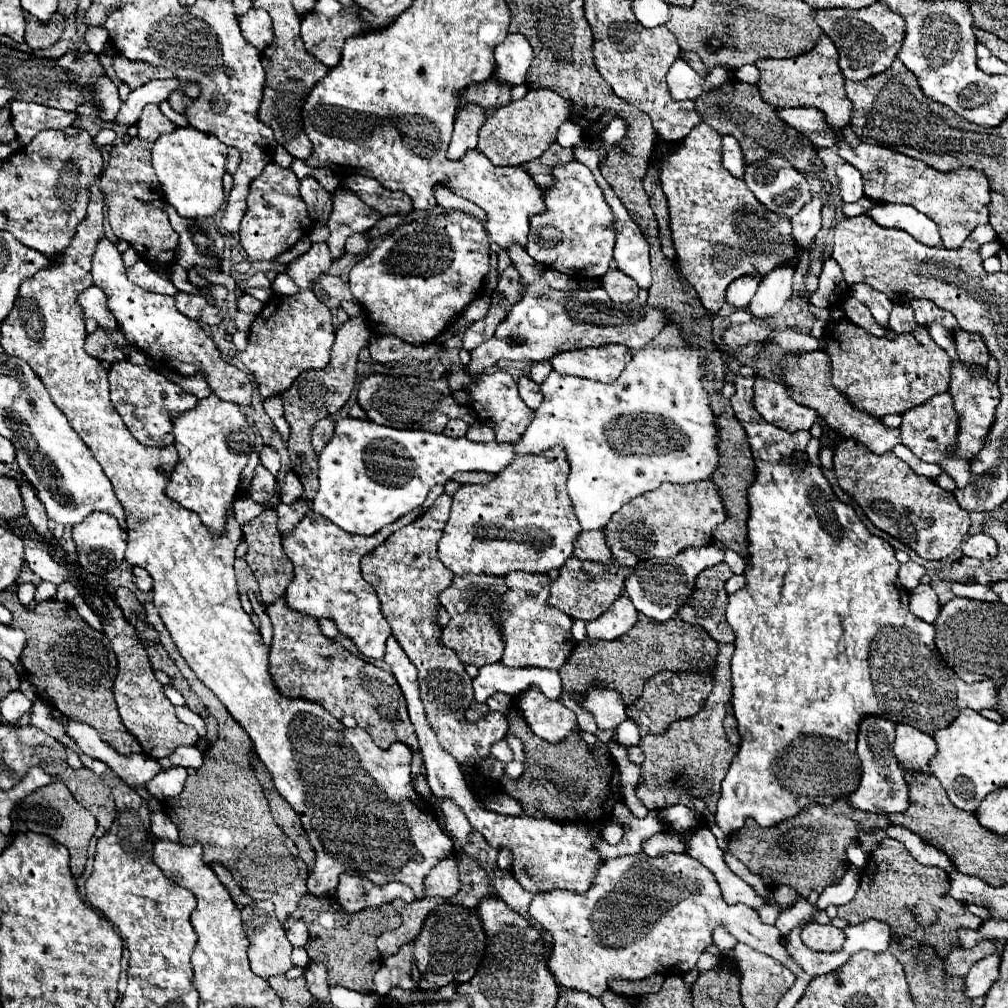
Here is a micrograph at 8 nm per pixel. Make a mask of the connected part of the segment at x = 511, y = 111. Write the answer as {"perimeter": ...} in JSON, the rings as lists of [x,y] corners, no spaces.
{"perimeter":[[[530,89],[520,101],[512,101],[504,107],[492,111],[480,133],[478,133],[478,151],[488,159],[496,159],[496,165],[524,165],[528,159],[540,157],[554,141],[558,127],[568,121],[570,103],[562,99],[552,89]]]}

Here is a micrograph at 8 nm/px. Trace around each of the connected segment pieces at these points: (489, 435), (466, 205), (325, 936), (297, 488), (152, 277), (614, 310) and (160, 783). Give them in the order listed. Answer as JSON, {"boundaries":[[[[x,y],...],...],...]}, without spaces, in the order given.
{"boundaries":[[[[474,423],[474,425],[468,429],[466,437],[468,437],[470,441],[494,441],[494,431],[492,431],[490,427],[482,425],[482,423]]],[[[444,186],[435,187],[435,197],[437,204],[446,210],[461,210],[470,213],[479,220],[484,220],[484,223],[487,222],[487,215],[483,209],[462,197],[458,197]]],[[[306,893],[298,903],[298,909],[284,923],[284,929],[288,929],[298,919],[302,919],[310,931],[310,939],[306,943],[308,957],[326,965],[330,985],[340,985],[358,993],[374,993],[372,977],[382,965],[382,957],[376,949],[376,939],[382,931],[398,927],[402,923],[400,913],[390,903],[350,915],[342,913],[338,901],[334,901],[332,897],[312,897],[310,893]]],[[[288,471],[280,487],[280,501],[286,505],[292,505],[294,501],[298,501],[300,495],[302,495],[302,483],[298,481],[298,477],[294,477],[292,471]]],[[[138,261],[136,265],[126,269],[126,275],[132,283],[148,289],[148,291],[156,291],[156,293],[164,293],[164,295],[174,295],[178,293],[178,289],[174,287],[174,283],[170,279],[162,279],[158,273],[154,273],[144,261]]],[[[518,245],[510,251],[510,259],[520,273],[522,295],[512,305],[506,319],[498,325],[494,337],[470,351],[472,361],[466,369],[470,375],[486,373],[486,369],[496,365],[500,359],[534,363],[552,359],[562,351],[600,347],[606,343],[620,343],[630,349],[640,349],[670,323],[668,315],[662,309],[650,307],[648,303],[640,305],[638,299],[630,303],[614,303],[608,299],[608,293],[602,287],[596,287],[592,291],[552,289],[542,277],[546,267],[534,261],[524,249],[518,249]]],[[[172,767],[172,769],[166,769],[158,775],[162,775],[162,777],[154,777],[146,783],[146,791],[152,797],[156,797],[158,801],[166,801],[170,797],[180,795],[182,787],[184,787],[184,781],[188,777],[184,767]]]]}

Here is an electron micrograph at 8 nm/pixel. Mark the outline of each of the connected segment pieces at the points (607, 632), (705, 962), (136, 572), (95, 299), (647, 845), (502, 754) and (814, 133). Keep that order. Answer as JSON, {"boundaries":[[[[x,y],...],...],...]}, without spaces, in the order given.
{"boundaries":[[[[622,595],[622,597],[618,597],[618,601],[606,613],[602,613],[602,617],[586,623],[588,641],[618,639],[628,629],[632,629],[632,625],[636,621],[638,621],[636,607],[632,605],[632,601],[626,595]]],[[[704,951],[704,953],[700,955],[700,959],[698,959],[698,965],[696,965],[696,969],[698,969],[698,971],[708,971],[708,969],[712,969],[712,967],[718,963],[718,959],[720,959],[720,955]]],[[[132,567],[132,575],[134,575],[134,585],[140,589],[140,591],[150,591],[150,575],[144,571],[144,569],[138,569],[138,567]]],[[[86,289],[78,297],[78,303],[84,309],[84,317],[94,319],[100,327],[106,327],[106,329],[116,327],[116,319],[106,305],[106,295],[104,295],[102,289]]],[[[658,833],[658,835],[652,835],[650,839],[646,839],[642,843],[642,851],[648,855],[648,857],[658,857],[666,851],[686,851],[684,847],[684,841],[680,839],[680,835],[676,833]]],[[[502,739],[502,741],[498,741],[498,743],[494,743],[490,753],[492,753],[492,755],[498,759],[498,761],[502,761],[504,765],[512,761],[512,751],[510,751],[510,747],[506,745],[506,741],[504,741],[504,739]]],[[[796,107],[796,109],[776,109],[776,113],[786,125],[806,135],[812,141],[812,145],[816,147],[834,145],[834,133],[830,131],[830,125],[826,125],[826,117],[822,117],[818,109]]]]}

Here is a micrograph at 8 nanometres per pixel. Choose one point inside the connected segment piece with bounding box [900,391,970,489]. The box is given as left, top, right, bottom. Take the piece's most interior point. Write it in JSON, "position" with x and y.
{"position":[930,430]}

